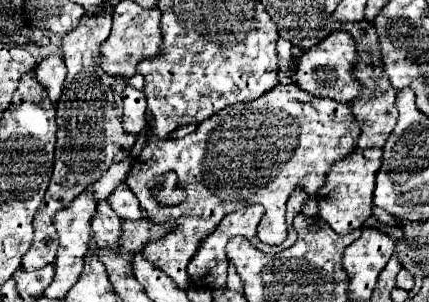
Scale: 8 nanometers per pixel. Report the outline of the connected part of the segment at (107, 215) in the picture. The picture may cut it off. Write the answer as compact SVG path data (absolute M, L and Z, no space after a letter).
M107 200L99 202L97 214L91 220L91 228L93 228L93 242L97 248L111 248L111 250L119 248L121 224L119 224L119 216L113 214Z

